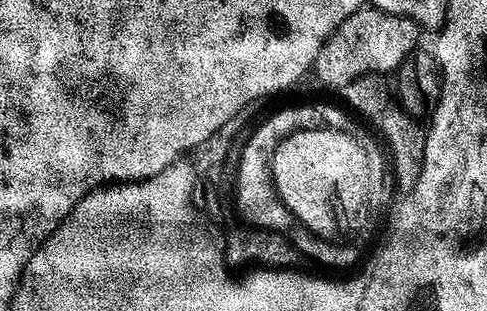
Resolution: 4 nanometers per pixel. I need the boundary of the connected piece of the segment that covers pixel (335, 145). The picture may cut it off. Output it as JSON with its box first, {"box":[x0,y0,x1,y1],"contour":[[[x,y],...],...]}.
{"box":[270,129,362,241],"contour":[[[305,129],[288,135],[270,160],[270,180],[278,198],[308,232],[323,241],[342,233],[342,225],[346,225],[349,213],[356,211],[358,197],[362,197],[362,157],[354,149],[357,141],[357,136],[338,129]]]}

